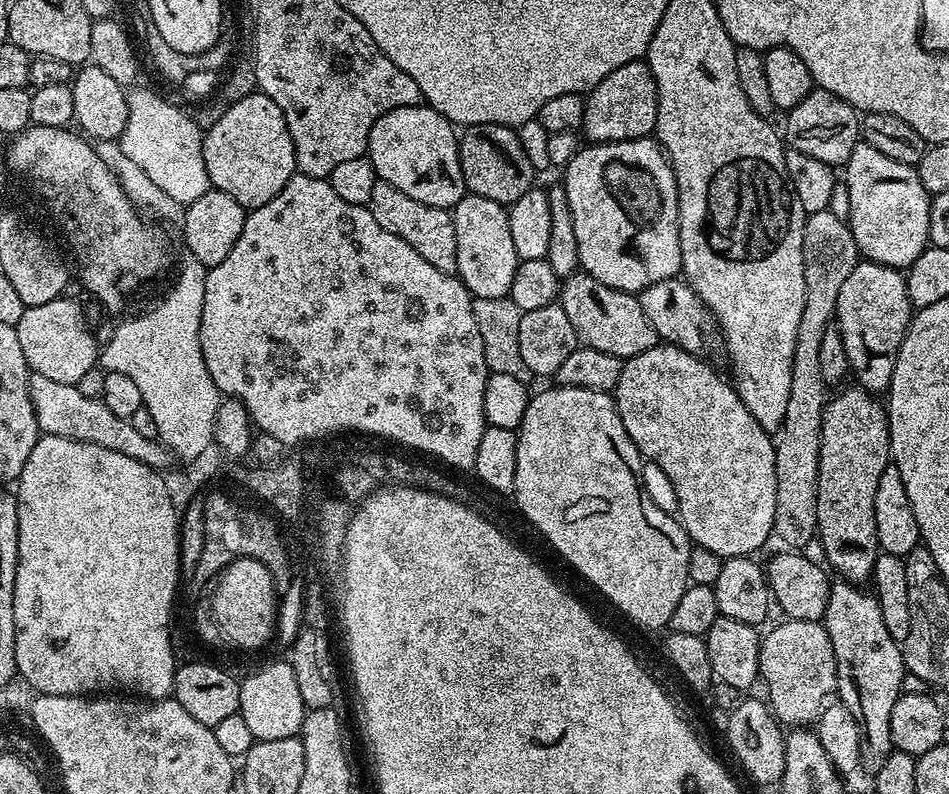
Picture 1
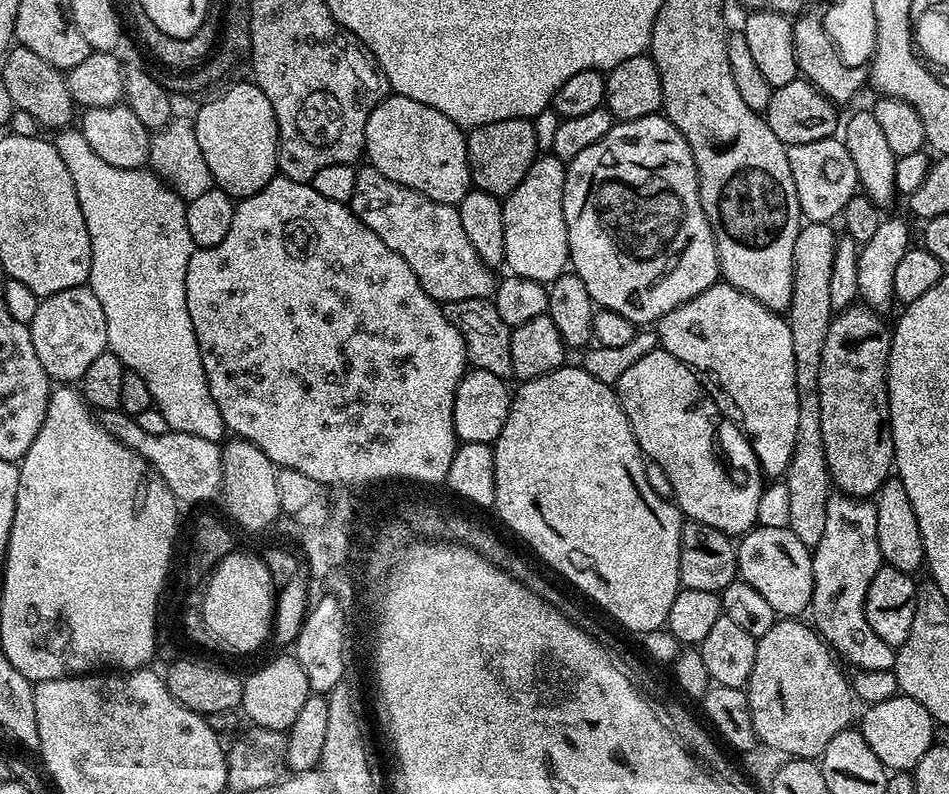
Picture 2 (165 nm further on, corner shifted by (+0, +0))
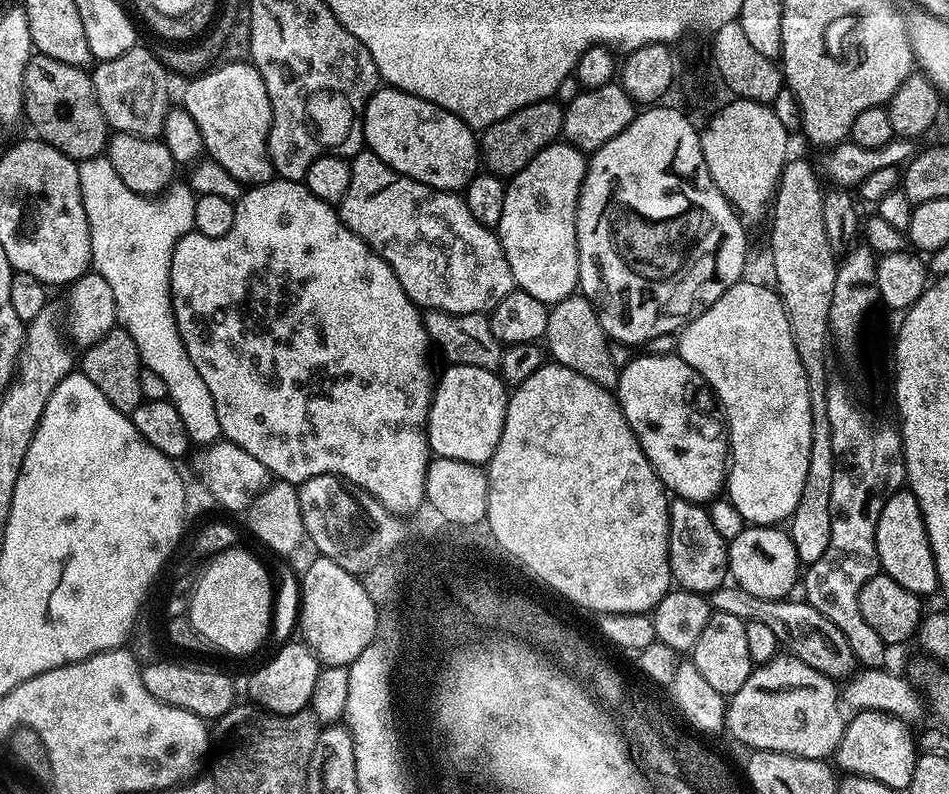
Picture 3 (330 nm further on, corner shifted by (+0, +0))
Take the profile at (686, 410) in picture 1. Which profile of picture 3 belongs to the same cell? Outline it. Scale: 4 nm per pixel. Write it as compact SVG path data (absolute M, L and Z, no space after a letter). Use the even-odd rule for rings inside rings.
M651 354L633 355L626 367L619 369L614 395L620 402L630 430L638 438L656 477L663 482L665 489L673 497L690 500L693 504L704 504L726 488L726 461L730 456L726 428L719 419L715 420L708 412L700 412L700 391L706 385L694 369L678 354L653 356Z

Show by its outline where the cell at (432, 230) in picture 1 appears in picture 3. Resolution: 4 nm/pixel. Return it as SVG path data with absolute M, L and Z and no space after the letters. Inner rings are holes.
M367 150L351 157L350 163L350 190L346 190L340 199L340 220L391 266L398 282L402 282L402 290L406 290L417 308L433 308L450 314L488 314L494 306L498 306L498 302L502 302L502 298L506 298L506 294L513 292L510 262L506 262L499 235L493 229L482 226L482 222L470 214L470 206L463 195L414 182L414 178L398 174L398 170L386 166L382 158Z

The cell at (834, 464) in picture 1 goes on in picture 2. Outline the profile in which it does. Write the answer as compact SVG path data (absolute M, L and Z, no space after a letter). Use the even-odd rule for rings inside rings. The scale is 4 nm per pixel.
M857 302L850 308L837 311L833 315L830 326L826 330L826 342L822 342L822 362L818 370L818 398L822 406L822 442L826 450L826 462L828 463L828 474L833 485L836 484L841 493L845 496L857 498L872 498L879 492L885 480L889 479L894 472L894 461L896 451L892 441L892 426L888 423L888 355L892 345L892 333L889 325L884 325L884 320L879 311L873 310L863 303Z

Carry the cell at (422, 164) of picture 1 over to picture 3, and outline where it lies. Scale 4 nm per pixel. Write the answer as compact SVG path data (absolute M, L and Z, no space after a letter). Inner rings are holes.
M391 86L377 88L368 100L364 111L364 143L367 151L382 158L382 162L398 170L398 174L406 174L406 178L414 178L414 182L422 182L431 188L440 188L443 192L459 193L467 188L472 177L477 175L478 165L481 163L478 136L473 129L463 124L454 114L450 114L450 110L442 110L442 106L426 102L426 98L406 94Z

